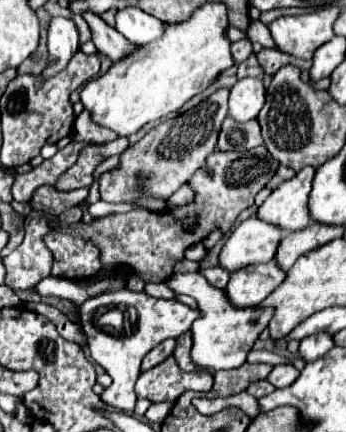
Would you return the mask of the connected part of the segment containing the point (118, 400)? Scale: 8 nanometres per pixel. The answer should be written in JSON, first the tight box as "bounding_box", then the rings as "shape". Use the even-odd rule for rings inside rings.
{"bounding_box":[81,289,199,411],"shape":[[[121,289],[117,293],[99,295],[81,305],[81,327],[87,335],[91,357],[111,375],[113,382],[101,393],[101,401],[109,407],[119,411],[133,411],[137,396],[134,391],[139,377],[139,370],[143,357],[157,347],[165,339],[177,339],[181,333],[191,329],[191,323],[199,317],[199,311],[189,309],[179,301],[165,301],[149,297],[147,293],[135,293]],[[119,309],[123,313],[123,327],[111,327],[101,323],[101,317],[111,311]]]}

